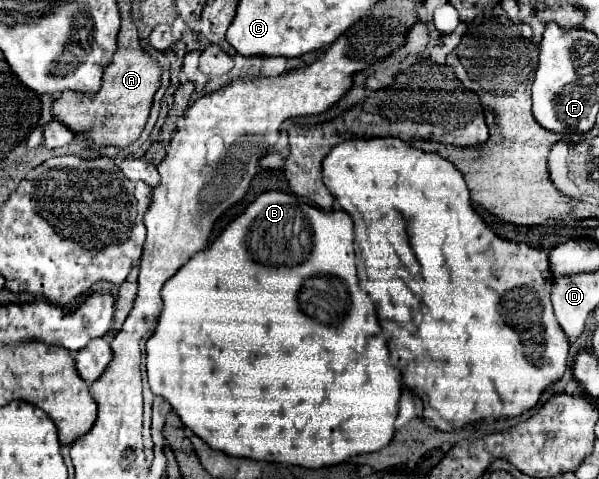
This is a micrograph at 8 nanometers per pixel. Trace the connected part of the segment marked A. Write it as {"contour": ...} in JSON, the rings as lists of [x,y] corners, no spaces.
{"contour":[[[121,28],[117,36],[117,50],[113,54],[111,64],[105,68],[101,94],[89,100],[87,96],[73,96],[73,92],[65,92],[53,102],[53,116],[65,124],[69,130],[81,134],[91,148],[99,146],[119,146],[125,148],[135,142],[149,118],[153,96],[159,88],[161,68],[157,60],[147,58],[137,40],[135,28]]]}

